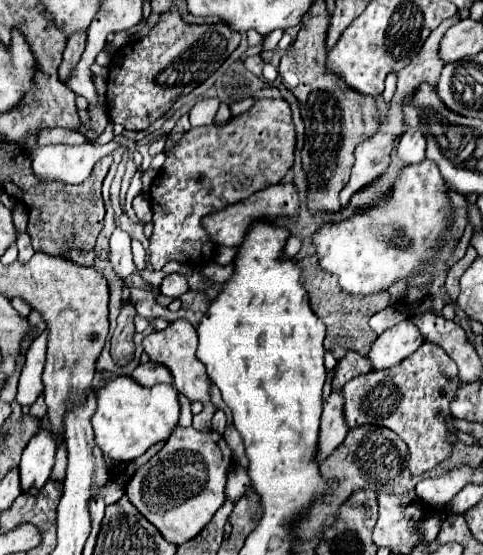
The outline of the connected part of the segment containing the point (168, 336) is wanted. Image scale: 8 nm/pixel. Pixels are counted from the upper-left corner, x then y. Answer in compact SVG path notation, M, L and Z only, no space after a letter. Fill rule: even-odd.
M175 320L165 330L155 330L143 340L143 350L149 354L153 362L165 364L173 374L173 386L185 394L191 402L203 402L203 412L199 416L193 416L193 428L197 430L211 430L211 418L215 412L215 406L209 400L209 378L203 368L203 364L197 358L197 336L195 326L189 320Z

